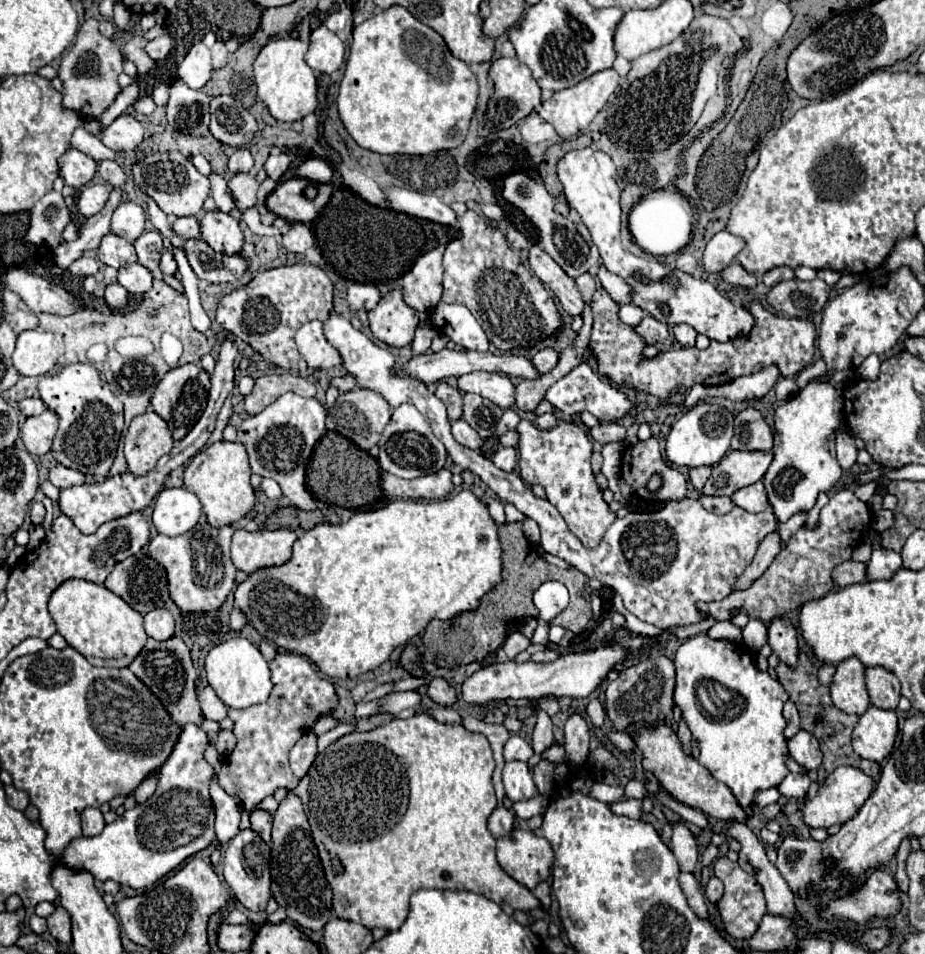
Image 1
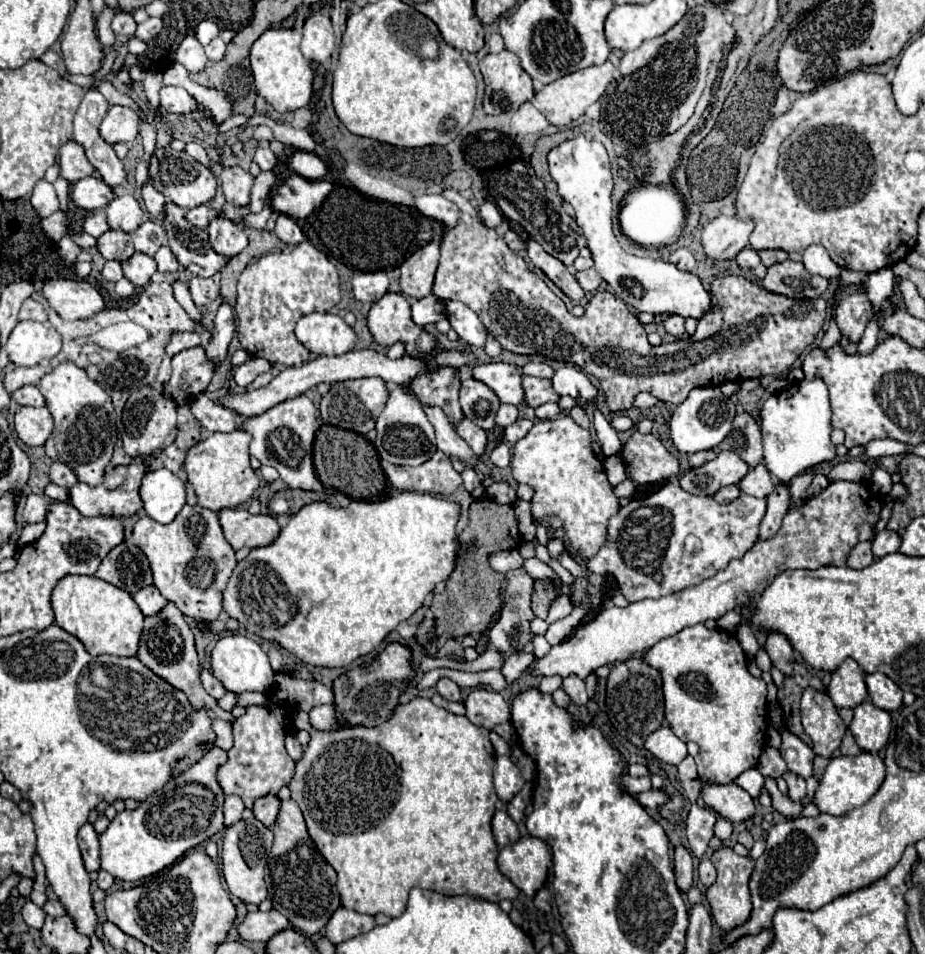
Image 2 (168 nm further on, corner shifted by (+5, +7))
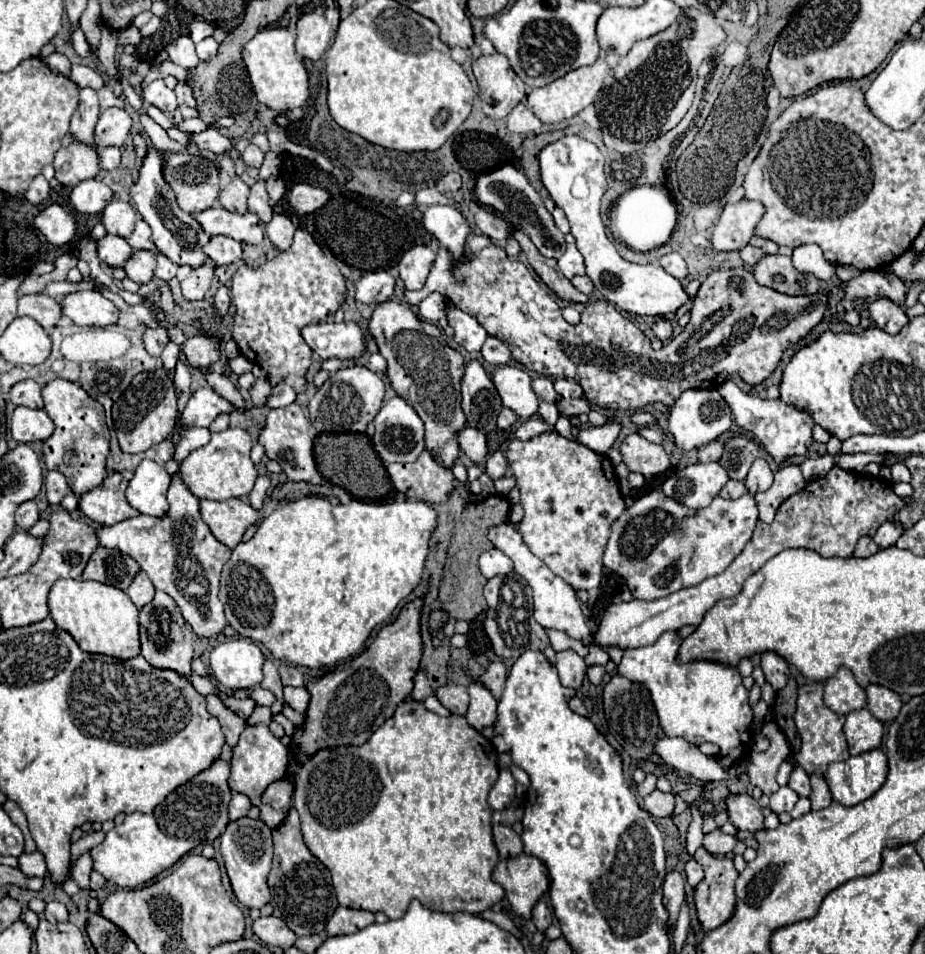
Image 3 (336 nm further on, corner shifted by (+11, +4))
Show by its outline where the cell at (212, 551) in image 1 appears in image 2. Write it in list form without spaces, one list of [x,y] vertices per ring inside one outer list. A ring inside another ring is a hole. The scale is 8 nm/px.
[[[186,504],[178,518],[174,518],[174,522],[166,526],[142,516],[132,530],[130,542],[138,544],[138,548],[150,560],[154,586],[168,602],[176,604],[182,614],[198,620],[218,618],[222,610],[222,592],[226,588],[226,582],[230,580],[232,570],[236,568],[234,550],[222,534],[218,514],[202,506]]]

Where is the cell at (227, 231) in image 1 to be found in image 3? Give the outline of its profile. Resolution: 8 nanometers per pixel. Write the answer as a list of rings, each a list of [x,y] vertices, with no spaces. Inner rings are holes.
[[[212,237],[208,245],[204,247],[204,253],[216,263],[216,265],[230,265],[236,263],[242,257],[242,245],[230,237]]]

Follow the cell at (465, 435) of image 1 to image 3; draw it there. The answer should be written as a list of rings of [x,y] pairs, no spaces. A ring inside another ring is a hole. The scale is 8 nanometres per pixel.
[[[466,427],[460,431],[458,435],[458,443],[462,447],[462,453],[472,461],[472,463],[480,463],[484,465],[486,461],[486,435],[478,429],[472,429],[472,427]]]

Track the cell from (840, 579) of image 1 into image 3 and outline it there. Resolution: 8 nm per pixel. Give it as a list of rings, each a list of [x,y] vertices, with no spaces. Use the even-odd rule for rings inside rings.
[[[862,537],[860,541],[858,541],[858,545],[856,545],[856,551],[854,551],[854,555],[856,557],[870,557],[872,553],[876,553],[880,547],[872,541],[872,537]]]

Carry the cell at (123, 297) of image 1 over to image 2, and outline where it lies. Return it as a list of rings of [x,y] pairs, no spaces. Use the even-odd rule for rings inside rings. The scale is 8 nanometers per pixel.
[[[122,278],[122,280],[118,280],[118,282],[114,284],[114,292],[116,292],[118,296],[122,296],[122,298],[128,298],[128,296],[134,294],[134,284],[132,284],[130,280]]]

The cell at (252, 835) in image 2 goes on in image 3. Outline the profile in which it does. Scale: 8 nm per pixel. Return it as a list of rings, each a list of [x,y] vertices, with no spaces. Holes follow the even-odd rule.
[[[242,817],[238,821],[232,821],[222,835],[220,853],[224,857],[226,871],[238,901],[250,909],[264,907],[270,901],[268,873],[272,867],[272,829],[260,819]]]

